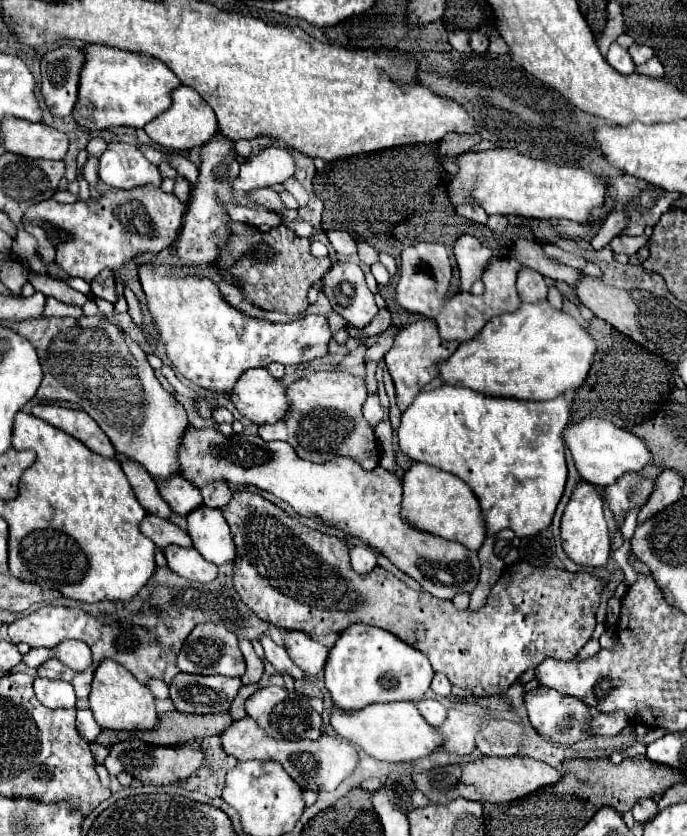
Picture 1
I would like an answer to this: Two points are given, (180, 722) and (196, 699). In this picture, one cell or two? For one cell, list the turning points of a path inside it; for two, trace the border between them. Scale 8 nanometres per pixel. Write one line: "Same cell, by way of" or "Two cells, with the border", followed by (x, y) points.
Two cells, with the border (176, 710), (181, 711), (182, 713), (196, 715), (228, 712)

